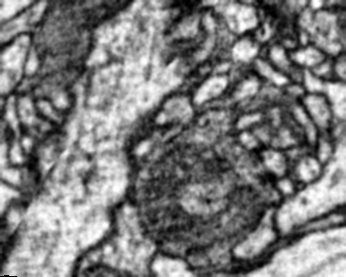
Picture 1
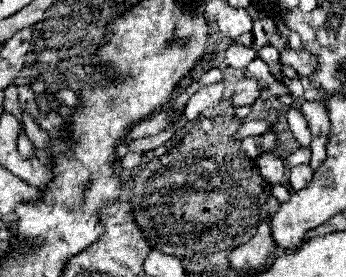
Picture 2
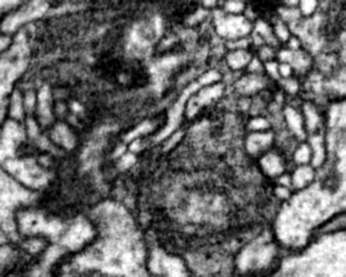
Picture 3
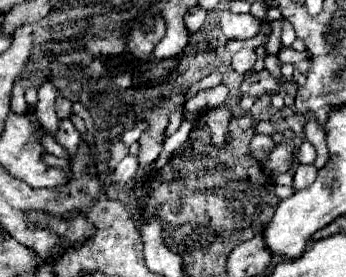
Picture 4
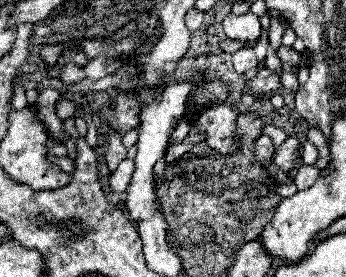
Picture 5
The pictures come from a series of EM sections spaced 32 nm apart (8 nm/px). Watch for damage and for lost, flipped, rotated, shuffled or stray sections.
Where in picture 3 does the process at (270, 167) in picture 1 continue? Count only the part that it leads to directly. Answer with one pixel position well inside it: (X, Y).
(273, 164)

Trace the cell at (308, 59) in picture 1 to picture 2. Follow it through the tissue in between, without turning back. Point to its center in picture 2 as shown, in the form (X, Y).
(305, 62)

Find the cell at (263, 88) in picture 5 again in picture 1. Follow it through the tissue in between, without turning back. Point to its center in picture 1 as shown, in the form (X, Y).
(250, 85)

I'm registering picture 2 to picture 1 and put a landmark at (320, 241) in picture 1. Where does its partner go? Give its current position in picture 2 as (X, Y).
(319, 249)

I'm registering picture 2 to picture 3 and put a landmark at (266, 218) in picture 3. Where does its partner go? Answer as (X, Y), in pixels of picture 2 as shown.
(264, 219)

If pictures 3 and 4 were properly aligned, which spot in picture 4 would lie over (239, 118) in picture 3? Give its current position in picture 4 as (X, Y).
(239, 121)

